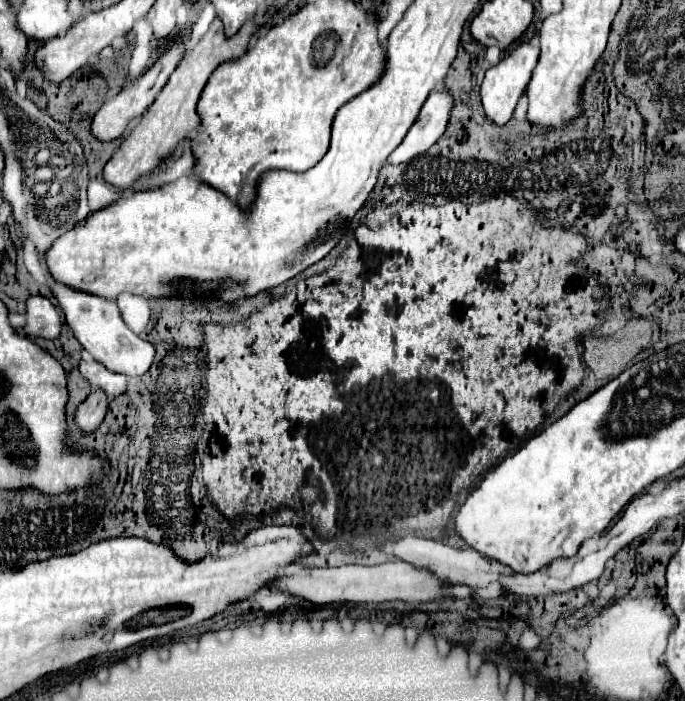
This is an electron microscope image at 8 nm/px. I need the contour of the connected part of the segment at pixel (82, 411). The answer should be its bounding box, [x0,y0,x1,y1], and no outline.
[74,389,110,435]

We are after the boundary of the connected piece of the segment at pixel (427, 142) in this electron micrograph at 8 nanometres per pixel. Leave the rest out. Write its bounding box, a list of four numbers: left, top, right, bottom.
[386,85,452,165]

